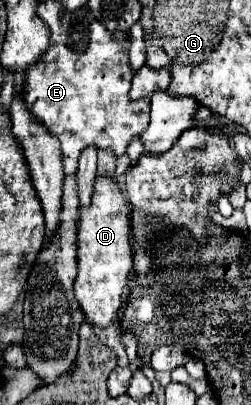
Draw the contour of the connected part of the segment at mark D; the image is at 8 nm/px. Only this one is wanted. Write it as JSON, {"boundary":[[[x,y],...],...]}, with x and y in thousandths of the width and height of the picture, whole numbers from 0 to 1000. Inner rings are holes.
{"boundary":[[[386,437],[371,462],[363,506],[323,516],[307,551],[307,689],[299,733],[363,802],[434,807],[466,788],[466,768],[490,753],[498,704],[530,659],[522,620],[522,556],[514,501],[498,496],[474,457],[434,437]]]}

